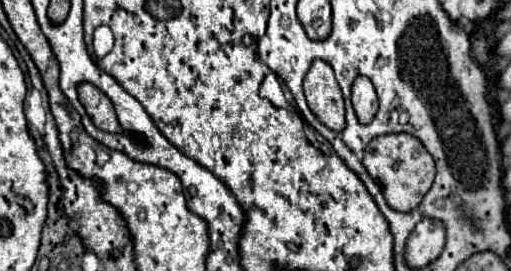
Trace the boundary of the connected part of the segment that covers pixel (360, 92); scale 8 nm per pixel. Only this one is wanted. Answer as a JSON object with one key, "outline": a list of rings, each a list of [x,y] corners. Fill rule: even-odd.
{"outline":[[[356,76],[352,84],[352,106],[356,110],[358,120],[364,124],[370,122],[378,112],[378,96],[370,78]]]}

